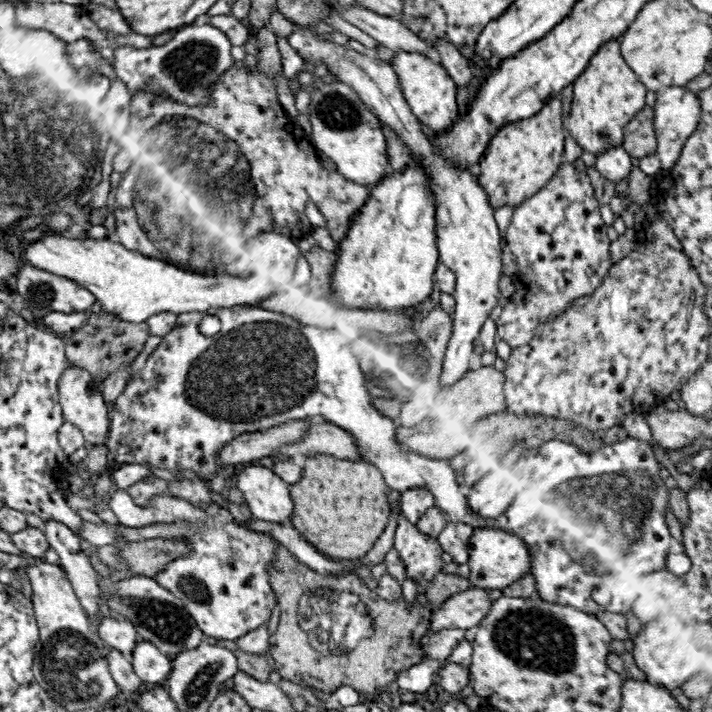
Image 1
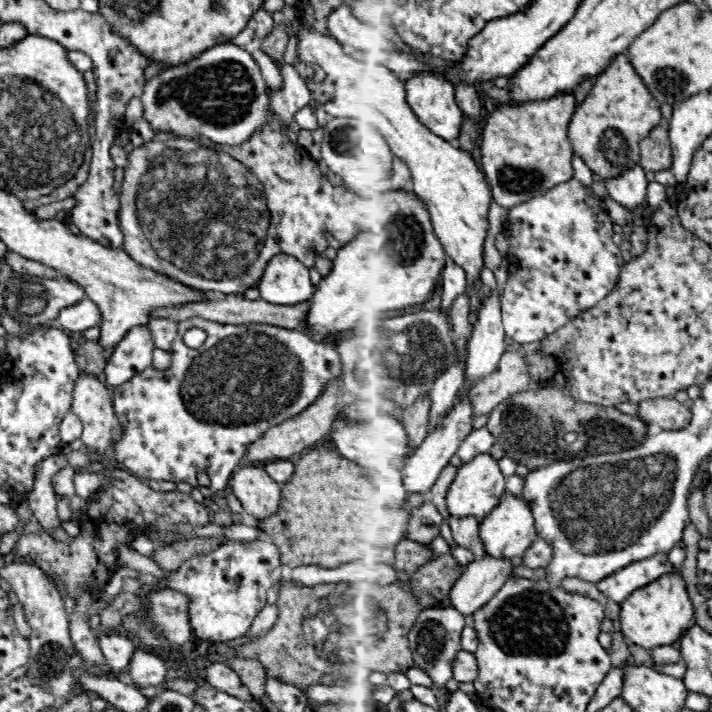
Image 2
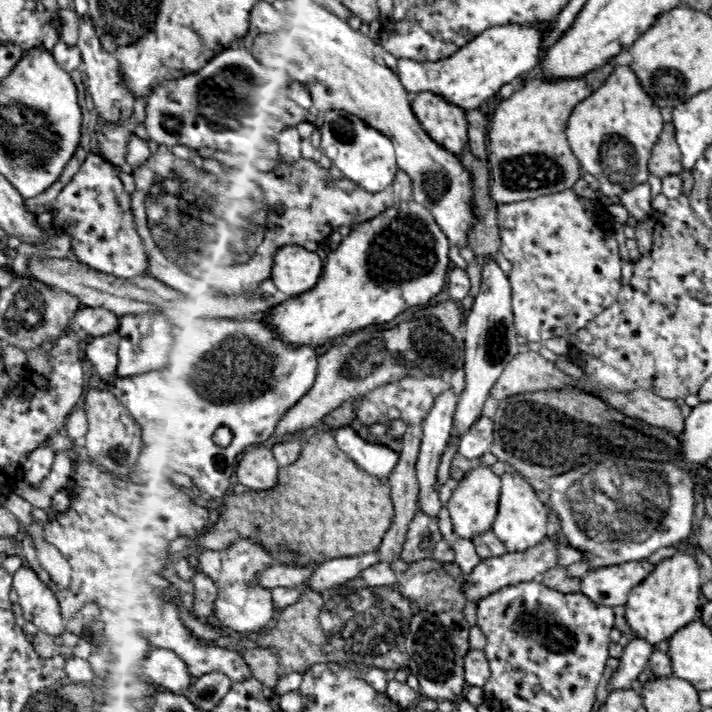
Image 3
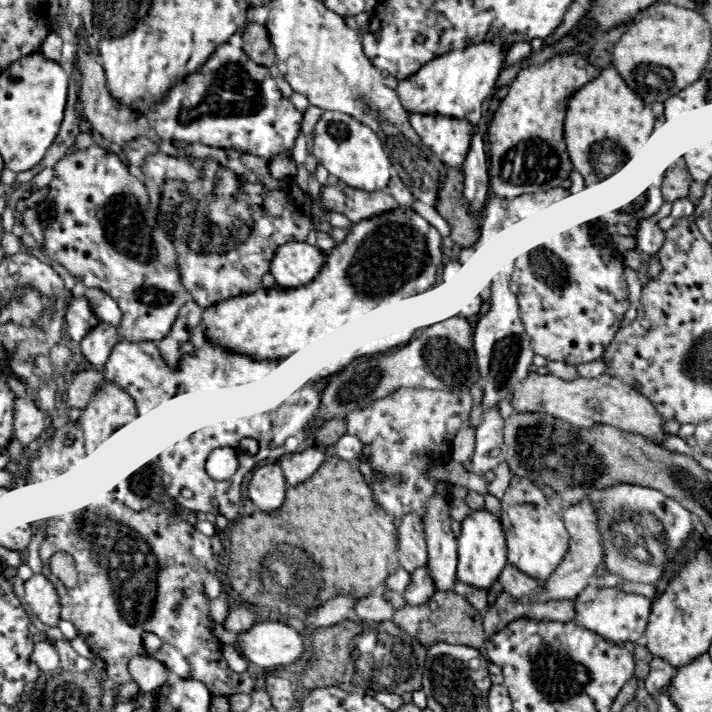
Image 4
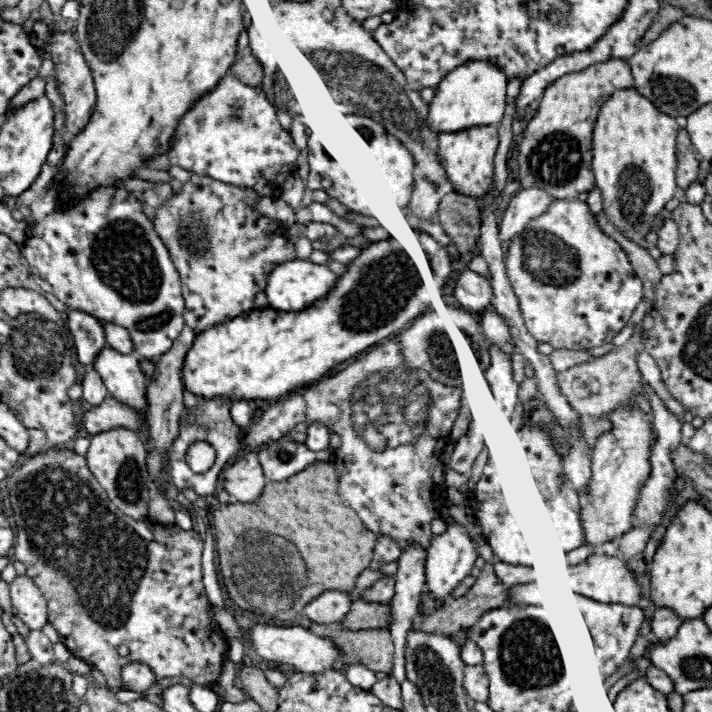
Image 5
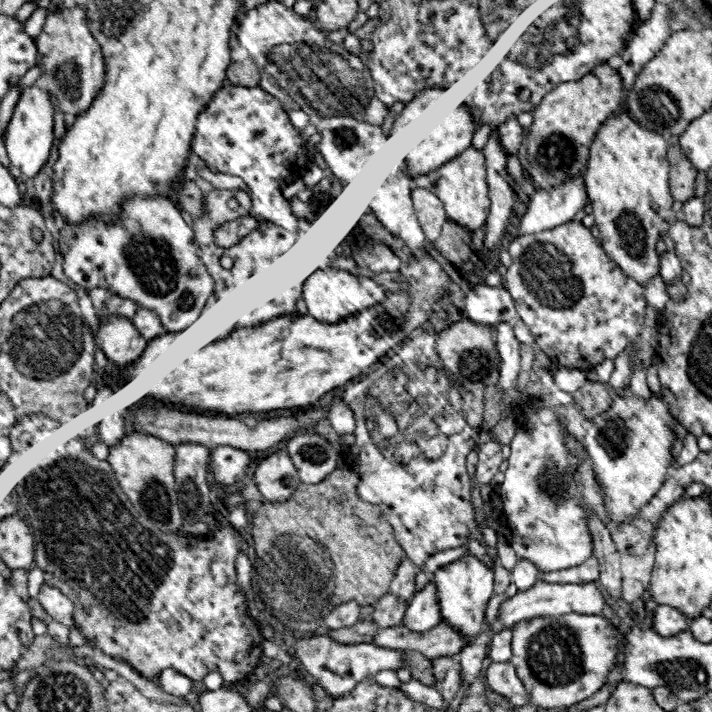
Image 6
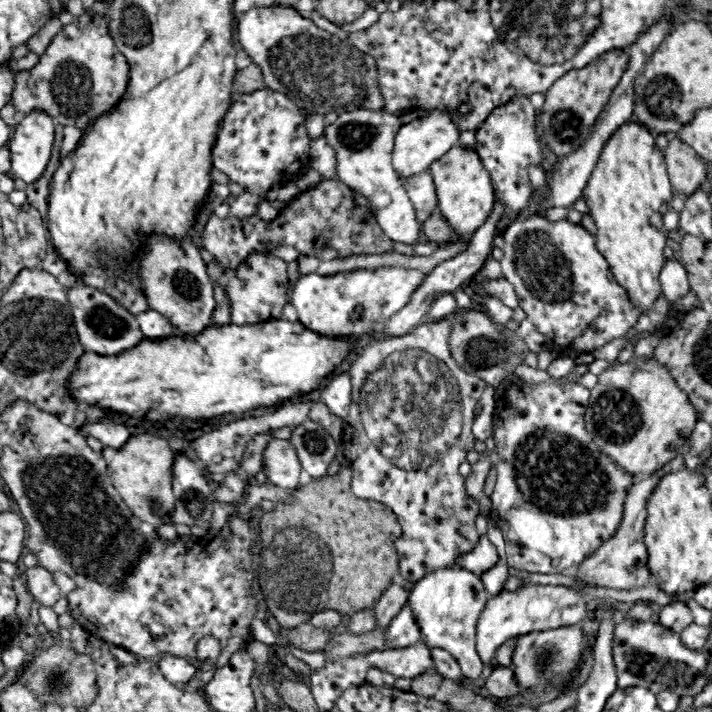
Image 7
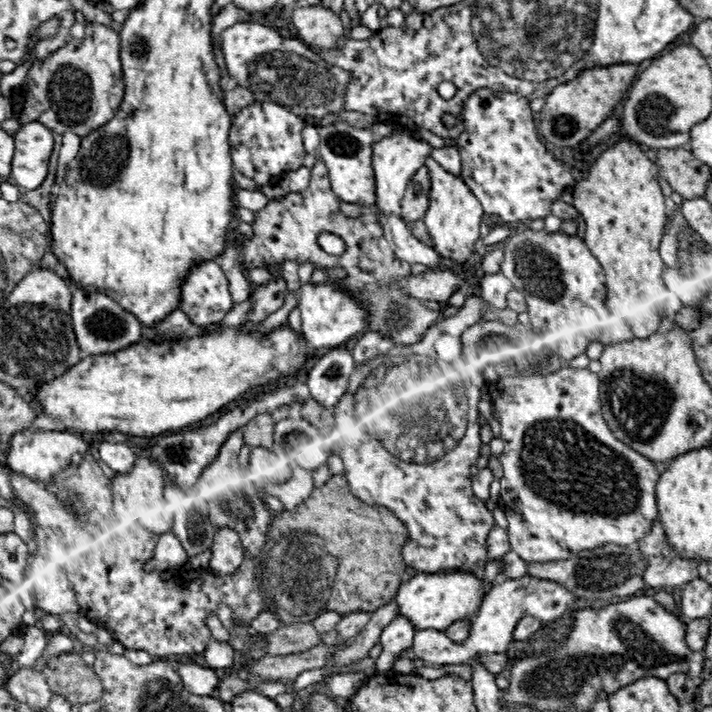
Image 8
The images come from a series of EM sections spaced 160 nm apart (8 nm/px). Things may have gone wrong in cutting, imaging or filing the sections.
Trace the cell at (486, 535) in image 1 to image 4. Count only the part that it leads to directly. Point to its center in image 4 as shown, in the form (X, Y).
(536, 539)

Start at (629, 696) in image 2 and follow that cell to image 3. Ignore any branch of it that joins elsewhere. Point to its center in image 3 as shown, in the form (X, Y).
(669, 702)

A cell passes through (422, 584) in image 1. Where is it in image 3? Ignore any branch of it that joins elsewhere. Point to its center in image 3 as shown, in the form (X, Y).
(378, 461)

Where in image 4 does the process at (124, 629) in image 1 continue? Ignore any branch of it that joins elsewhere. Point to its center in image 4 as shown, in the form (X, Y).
(148, 674)

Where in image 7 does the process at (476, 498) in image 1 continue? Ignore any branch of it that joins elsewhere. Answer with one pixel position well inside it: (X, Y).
(446, 604)

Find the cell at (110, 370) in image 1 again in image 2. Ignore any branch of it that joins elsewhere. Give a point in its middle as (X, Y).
(89, 356)

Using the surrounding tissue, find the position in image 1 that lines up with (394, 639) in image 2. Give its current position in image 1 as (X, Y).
(394, 649)

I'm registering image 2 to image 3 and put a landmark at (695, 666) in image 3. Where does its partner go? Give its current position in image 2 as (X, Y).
(694, 667)

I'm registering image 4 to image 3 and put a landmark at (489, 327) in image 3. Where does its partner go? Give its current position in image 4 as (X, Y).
(493, 345)

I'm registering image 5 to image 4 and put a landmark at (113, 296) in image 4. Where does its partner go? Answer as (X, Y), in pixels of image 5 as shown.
(106, 323)

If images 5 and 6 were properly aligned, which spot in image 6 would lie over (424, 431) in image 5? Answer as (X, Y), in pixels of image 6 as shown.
(445, 431)

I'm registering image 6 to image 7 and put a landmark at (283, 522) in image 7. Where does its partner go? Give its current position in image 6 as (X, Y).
(283, 534)

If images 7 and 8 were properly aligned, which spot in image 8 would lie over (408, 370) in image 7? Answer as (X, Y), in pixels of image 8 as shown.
(402, 373)

